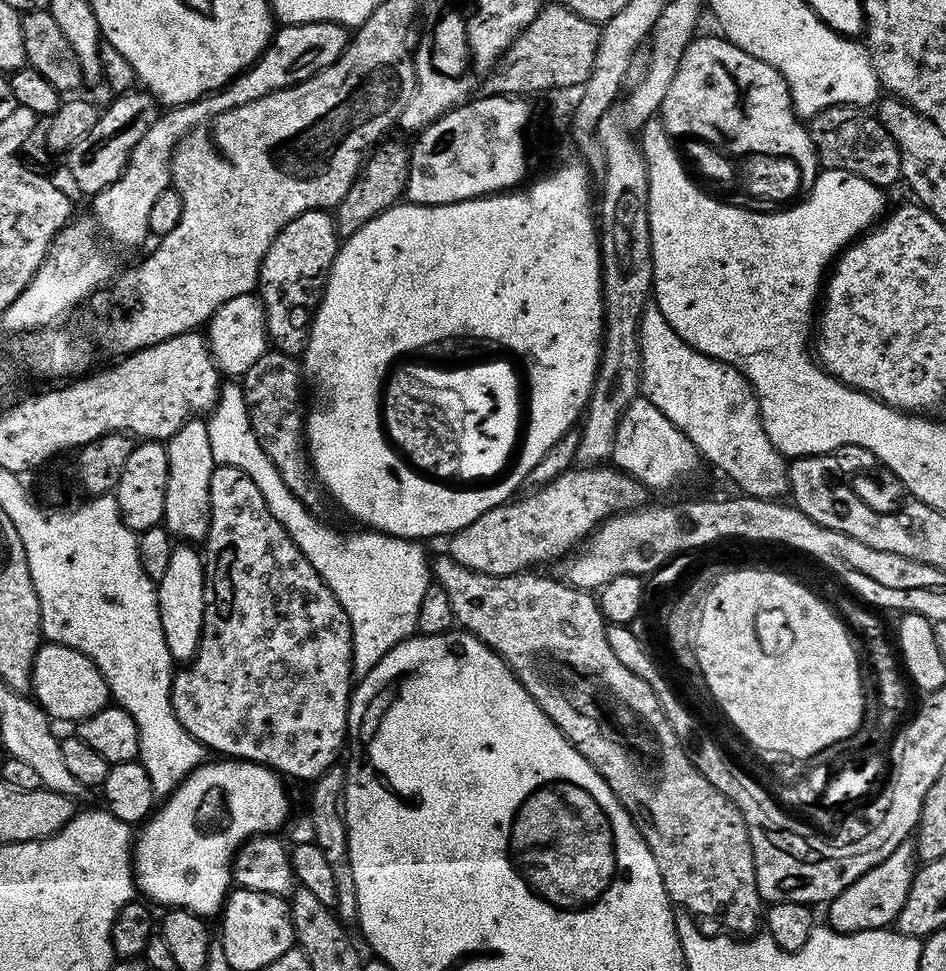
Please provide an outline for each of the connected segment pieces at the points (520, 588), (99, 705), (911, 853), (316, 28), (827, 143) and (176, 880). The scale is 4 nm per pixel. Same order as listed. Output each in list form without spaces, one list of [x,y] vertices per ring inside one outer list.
[[[443,555],[437,560],[435,557],[431,561],[430,567],[435,583],[440,584],[442,590],[446,590],[446,598],[450,598],[450,606],[456,615],[456,624],[463,631],[469,632],[471,636],[477,636],[483,644],[490,646],[506,661],[510,670],[518,678],[518,682],[526,690],[526,694],[530,694],[530,698],[534,698],[534,702],[538,702],[538,706],[551,718],[554,726],[558,726],[558,730],[562,730],[564,737],[595,766],[598,774],[602,774],[602,778],[608,783],[610,790],[614,790],[622,807],[632,815],[636,829],[640,831],[642,838],[650,846],[650,854],[654,854],[654,862],[658,862],[658,870],[664,879],[666,894],[672,899],[673,905],[677,909],[692,913],[693,917],[696,918],[720,916],[721,922],[728,927],[725,929],[729,933],[755,933],[762,924],[762,901],[754,878],[754,858],[752,857],[750,834],[746,830],[746,822],[742,818],[738,806],[734,806],[734,802],[730,802],[730,798],[726,798],[714,786],[710,786],[710,782],[706,782],[706,778],[702,778],[702,774],[696,769],[694,762],[690,762],[688,752],[680,743],[679,738],[676,737],[676,731],[670,726],[654,690],[650,690],[650,686],[646,682],[642,682],[642,678],[638,678],[638,674],[630,674],[630,670],[626,670],[626,666],[622,666],[622,662],[618,662],[614,650],[610,650],[610,642],[606,642],[608,624],[603,614],[600,613],[597,597],[591,591],[573,588],[563,579],[547,580],[544,576],[535,576],[537,573],[532,570],[515,572],[512,576],[487,576],[481,572],[470,571],[466,566],[453,560],[451,555]]]
[[[51,642],[41,643],[36,652],[32,667],[31,695],[53,721],[79,722],[87,716],[98,714],[98,710],[107,708],[110,704],[106,678],[102,678],[98,666],[94,666],[90,657],[76,648]]]
[[[906,842],[886,858],[874,870],[862,874],[858,882],[854,882],[842,894],[838,894],[827,905],[828,920],[827,927],[833,928],[835,932],[861,932],[871,928],[887,928],[895,921],[896,916],[902,910],[906,898],[910,894],[914,865],[918,857],[916,849],[911,843]]]
[[[306,22],[277,27],[267,51],[243,76],[216,92],[209,92],[201,100],[173,107],[169,111],[172,113],[168,116],[168,125],[164,128],[164,137],[161,138],[160,145],[140,165],[136,162],[129,164],[122,178],[118,178],[118,182],[106,186],[106,190],[91,197],[91,219],[98,225],[99,231],[103,235],[105,232],[114,243],[121,244],[124,248],[136,248],[144,239],[149,239],[150,209],[154,207],[158,194],[162,194],[162,190],[170,187],[174,180],[172,144],[178,143],[183,136],[190,135],[195,128],[207,129],[222,114],[238,106],[246,106],[258,98],[266,98],[266,94],[283,88],[293,88],[294,85],[314,78],[314,74],[327,68],[335,69],[340,64],[342,54],[347,50],[349,43],[350,32],[343,24]]]
[[[852,110],[849,116],[840,116],[821,136],[818,136],[818,160],[824,168],[837,168],[846,170],[850,176],[866,178],[866,182],[876,184],[878,187],[888,190],[895,180],[901,179],[900,174],[900,151],[890,134],[888,127],[884,125],[883,120],[875,115],[867,116],[867,111]]]
[[[212,759],[198,765],[143,821],[132,853],[135,887],[139,891],[141,888],[153,905],[165,904],[163,907],[168,910],[184,908],[195,916],[205,918],[215,917],[223,909],[234,884],[234,854],[239,852],[241,846],[254,836],[279,833],[279,828],[289,823],[288,792],[284,789],[285,781],[280,773],[273,772],[264,764],[255,764],[253,760]]]

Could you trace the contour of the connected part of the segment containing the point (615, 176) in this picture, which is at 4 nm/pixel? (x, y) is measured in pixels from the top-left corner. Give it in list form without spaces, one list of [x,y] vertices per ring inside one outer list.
[[[612,136],[606,146],[602,179],[604,193],[598,196],[600,285],[604,295],[604,338],[600,345],[600,367],[592,383],[592,394],[582,416],[580,445],[576,459],[588,466],[607,461],[620,416],[641,391],[640,319],[652,296],[652,243],[648,217],[648,157],[628,136]]]

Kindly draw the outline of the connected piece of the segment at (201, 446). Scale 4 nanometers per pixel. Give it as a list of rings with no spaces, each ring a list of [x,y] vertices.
[[[193,418],[182,425],[166,442],[168,477],[163,527],[180,542],[203,542],[210,530],[210,478],[218,465],[210,454],[210,434],[203,419]]]

